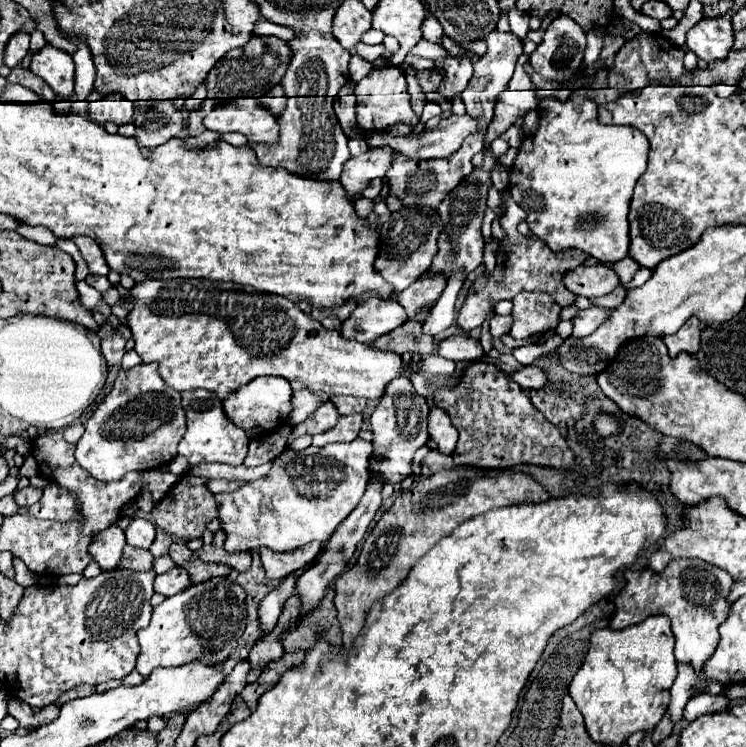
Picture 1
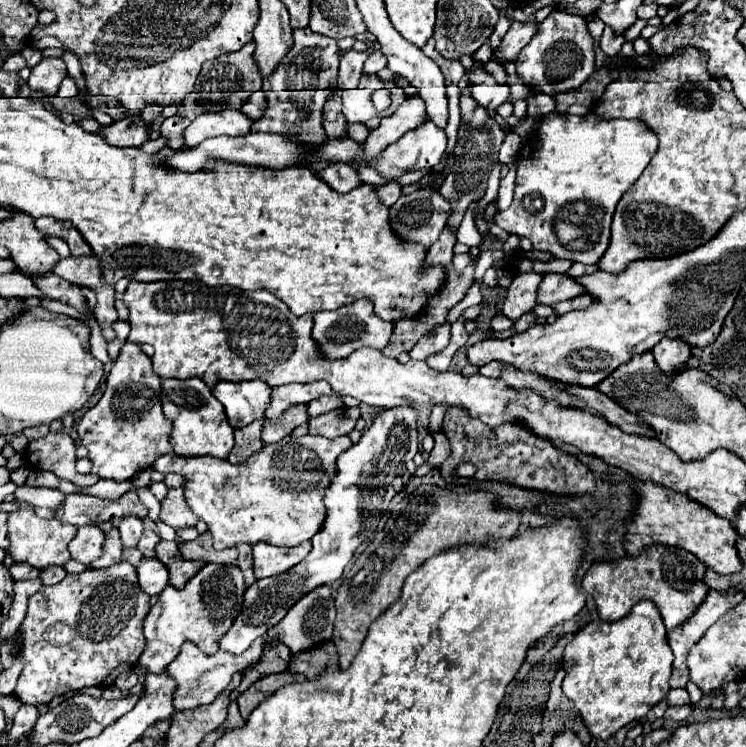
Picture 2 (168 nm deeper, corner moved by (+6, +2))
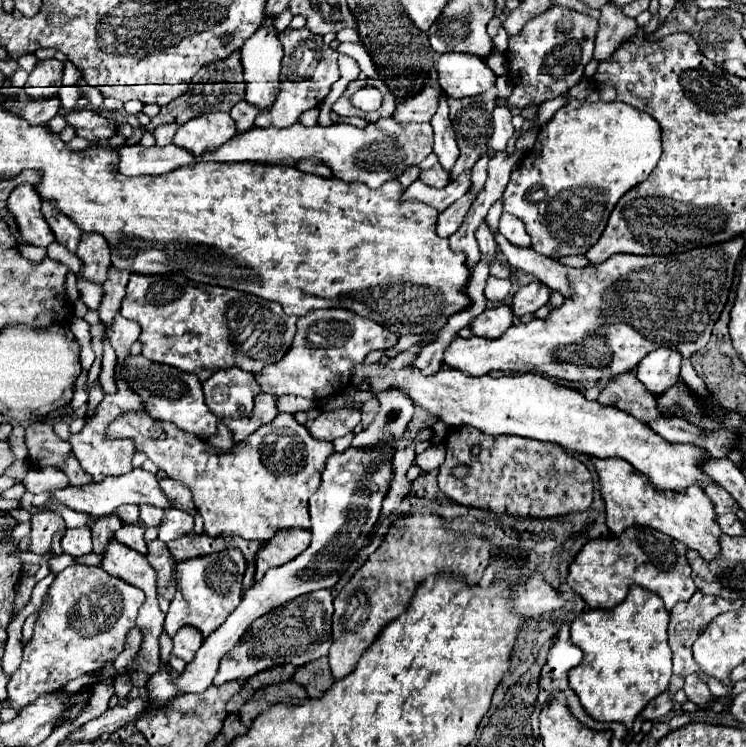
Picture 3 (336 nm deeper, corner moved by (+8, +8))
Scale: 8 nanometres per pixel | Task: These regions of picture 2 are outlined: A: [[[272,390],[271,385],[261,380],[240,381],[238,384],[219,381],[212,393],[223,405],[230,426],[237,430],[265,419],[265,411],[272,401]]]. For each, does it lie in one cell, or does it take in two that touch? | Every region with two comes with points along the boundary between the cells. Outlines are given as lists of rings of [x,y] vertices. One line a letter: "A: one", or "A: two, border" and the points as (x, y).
A: one

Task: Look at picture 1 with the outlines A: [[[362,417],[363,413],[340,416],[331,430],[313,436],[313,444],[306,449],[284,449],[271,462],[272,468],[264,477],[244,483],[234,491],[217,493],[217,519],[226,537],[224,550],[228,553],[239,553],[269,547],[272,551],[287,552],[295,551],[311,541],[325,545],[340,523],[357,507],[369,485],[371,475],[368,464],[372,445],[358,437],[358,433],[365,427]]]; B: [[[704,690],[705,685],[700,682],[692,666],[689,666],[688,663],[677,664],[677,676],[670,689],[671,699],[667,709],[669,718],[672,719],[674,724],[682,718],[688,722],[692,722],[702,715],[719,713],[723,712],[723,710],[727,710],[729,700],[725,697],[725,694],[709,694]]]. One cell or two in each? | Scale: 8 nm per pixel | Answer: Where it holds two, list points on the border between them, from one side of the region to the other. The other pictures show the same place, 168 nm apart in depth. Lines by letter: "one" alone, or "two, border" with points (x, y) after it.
A: two, border (357, 437), (348, 441), (329, 442), (321, 446), (313, 444)
B: two, border (703, 691), (695, 693), (685, 703), (682, 710), (683, 717)

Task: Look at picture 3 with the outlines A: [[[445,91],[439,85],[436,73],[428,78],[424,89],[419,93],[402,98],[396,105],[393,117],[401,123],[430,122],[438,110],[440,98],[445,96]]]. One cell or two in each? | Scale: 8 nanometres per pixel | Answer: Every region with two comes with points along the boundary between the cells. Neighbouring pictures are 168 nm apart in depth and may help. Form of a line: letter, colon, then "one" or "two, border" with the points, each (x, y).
A: one

